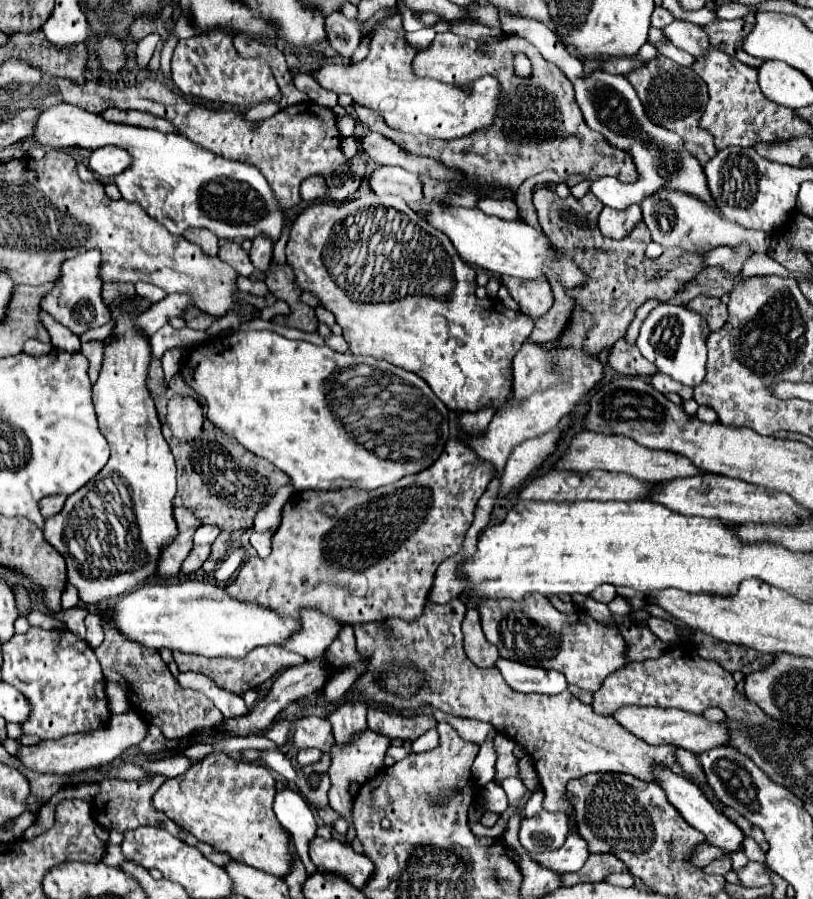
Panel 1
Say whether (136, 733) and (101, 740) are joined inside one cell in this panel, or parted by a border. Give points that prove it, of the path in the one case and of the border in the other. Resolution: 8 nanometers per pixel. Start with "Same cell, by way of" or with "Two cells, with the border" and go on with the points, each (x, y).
Same cell, by way of (119, 737)

